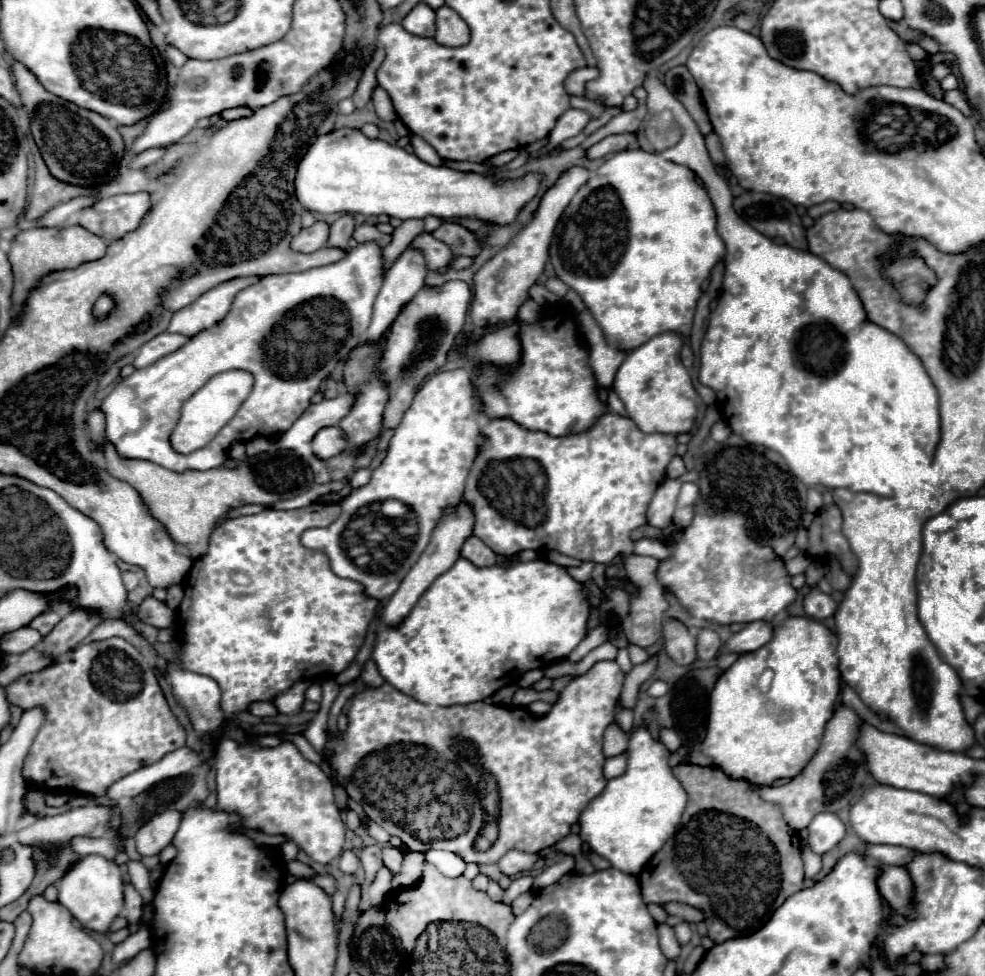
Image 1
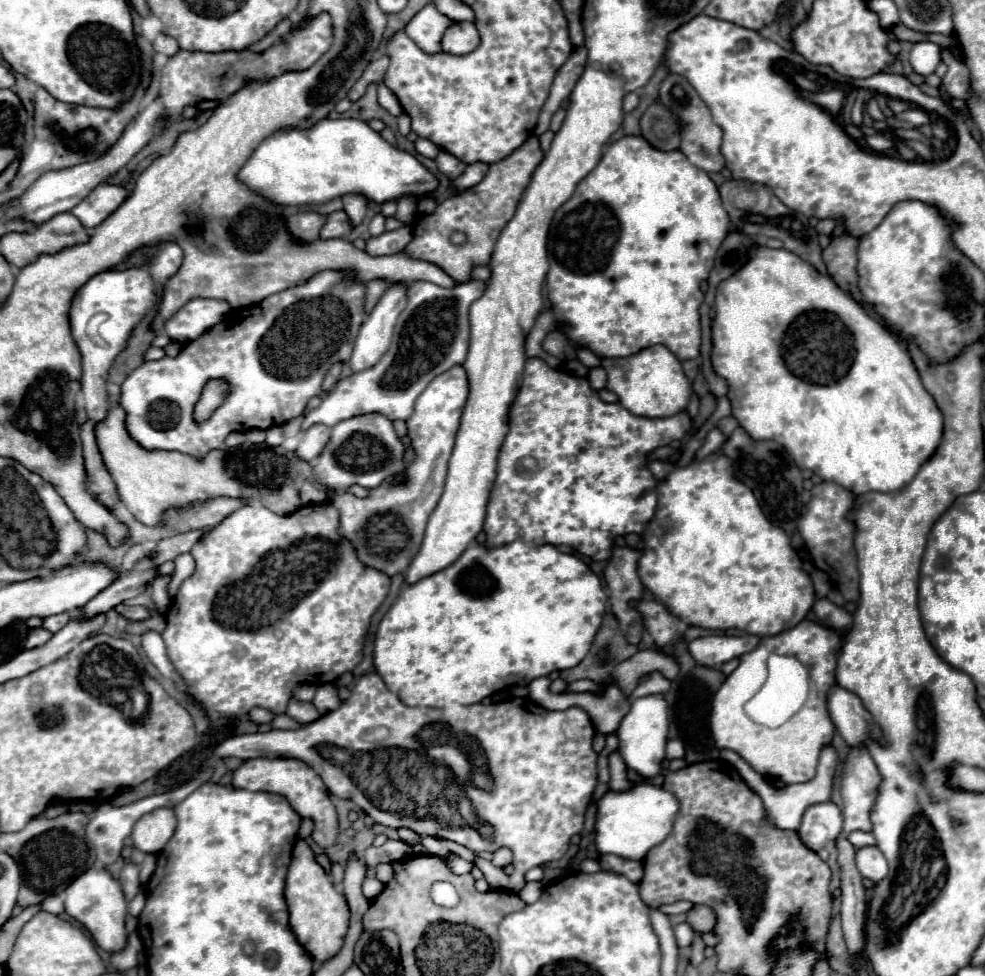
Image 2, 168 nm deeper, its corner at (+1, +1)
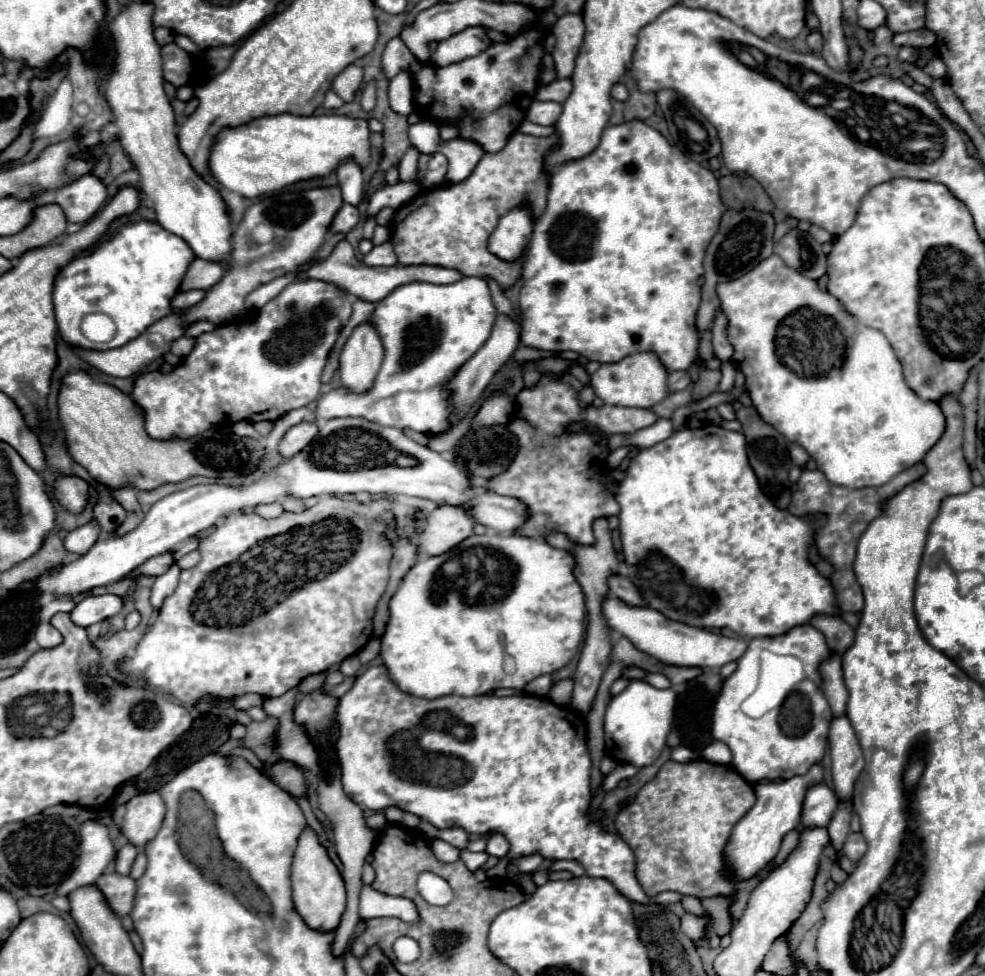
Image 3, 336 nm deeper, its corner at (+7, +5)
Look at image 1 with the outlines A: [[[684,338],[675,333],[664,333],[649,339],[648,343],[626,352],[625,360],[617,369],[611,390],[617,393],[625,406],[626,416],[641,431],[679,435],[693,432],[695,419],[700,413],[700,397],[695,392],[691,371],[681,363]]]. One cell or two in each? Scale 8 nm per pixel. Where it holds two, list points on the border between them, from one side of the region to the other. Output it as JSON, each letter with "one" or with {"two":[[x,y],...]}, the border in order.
{"A":"one"}

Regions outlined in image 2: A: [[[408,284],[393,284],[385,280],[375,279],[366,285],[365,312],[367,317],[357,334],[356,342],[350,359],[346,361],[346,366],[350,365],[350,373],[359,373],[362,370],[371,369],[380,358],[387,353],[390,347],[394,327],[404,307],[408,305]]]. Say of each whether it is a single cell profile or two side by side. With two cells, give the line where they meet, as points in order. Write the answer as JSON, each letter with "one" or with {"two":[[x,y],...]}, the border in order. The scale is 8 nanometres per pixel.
{"A":{"two":[[389,283],[378,299],[369,314]]}}

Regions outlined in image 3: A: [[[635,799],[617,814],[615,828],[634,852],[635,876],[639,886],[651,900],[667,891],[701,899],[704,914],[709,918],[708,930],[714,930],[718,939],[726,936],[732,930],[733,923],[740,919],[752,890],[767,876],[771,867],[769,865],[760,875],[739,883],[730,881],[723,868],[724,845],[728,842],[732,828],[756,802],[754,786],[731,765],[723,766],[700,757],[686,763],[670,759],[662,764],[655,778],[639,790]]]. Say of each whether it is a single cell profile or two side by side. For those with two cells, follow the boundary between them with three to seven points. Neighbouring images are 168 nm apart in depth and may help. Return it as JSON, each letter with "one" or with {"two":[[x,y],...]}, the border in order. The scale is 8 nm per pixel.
{"A":{"two":[[701,899],[713,895],[727,896],[731,900],[729,911],[733,922]]}}

